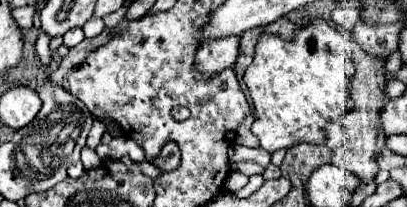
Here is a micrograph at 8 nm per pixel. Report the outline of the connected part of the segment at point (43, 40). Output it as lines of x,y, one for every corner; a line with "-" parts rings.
39,29
38,39
36,41
35,48
37,53
39,53
39,57
41,57
41,61
43,61
45,65
49,63
49,57
51,57
49,45
49,36
42,29

